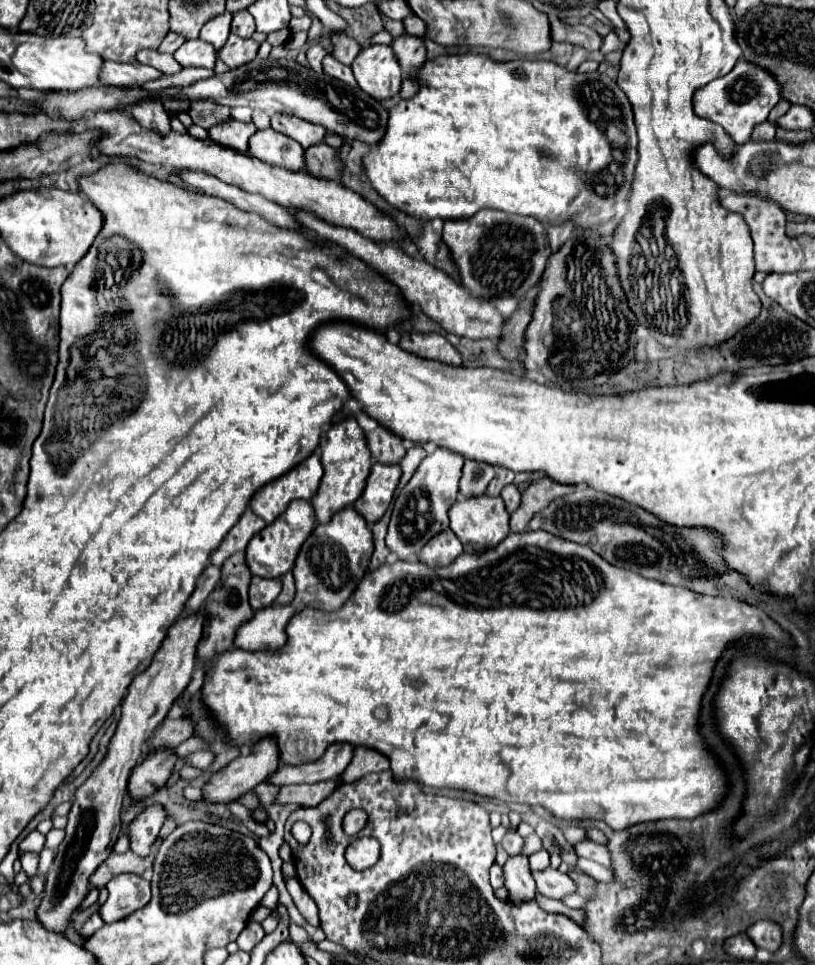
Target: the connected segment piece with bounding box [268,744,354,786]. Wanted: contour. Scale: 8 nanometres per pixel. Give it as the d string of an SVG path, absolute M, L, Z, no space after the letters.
M332 744L322 758L308 762L304 766L278 766L270 776L268 784L286 786L286 784L314 784L340 776L348 762L352 760L354 748L350 744Z

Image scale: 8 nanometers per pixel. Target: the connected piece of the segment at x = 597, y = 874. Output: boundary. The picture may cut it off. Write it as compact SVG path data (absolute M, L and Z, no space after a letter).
M578 858L578 868L580 868L584 874L592 876L594 880L606 880L606 882L608 882L608 880L612 878L612 872L610 872L606 866L596 864L596 862L592 862L592 860Z

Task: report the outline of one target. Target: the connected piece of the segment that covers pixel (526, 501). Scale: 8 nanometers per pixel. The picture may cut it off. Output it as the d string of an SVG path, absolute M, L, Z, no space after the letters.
M546 476L540 480L534 480L524 492L522 492L522 502L518 506L518 510L514 510L510 514L510 528L512 532L524 532L528 528L528 522L542 512L554 498L564 496L564 486L556 484L556 482L548 482Z

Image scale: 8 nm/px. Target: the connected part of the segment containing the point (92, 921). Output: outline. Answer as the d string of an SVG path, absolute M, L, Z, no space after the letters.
M96 912L88 918L88 922L78 930L78 934L80 936L84 936L84 938L88 938L88 936L92 936L98 928L102 928L104 926L104 922L102 922L102 918L100 916L96 916Z

